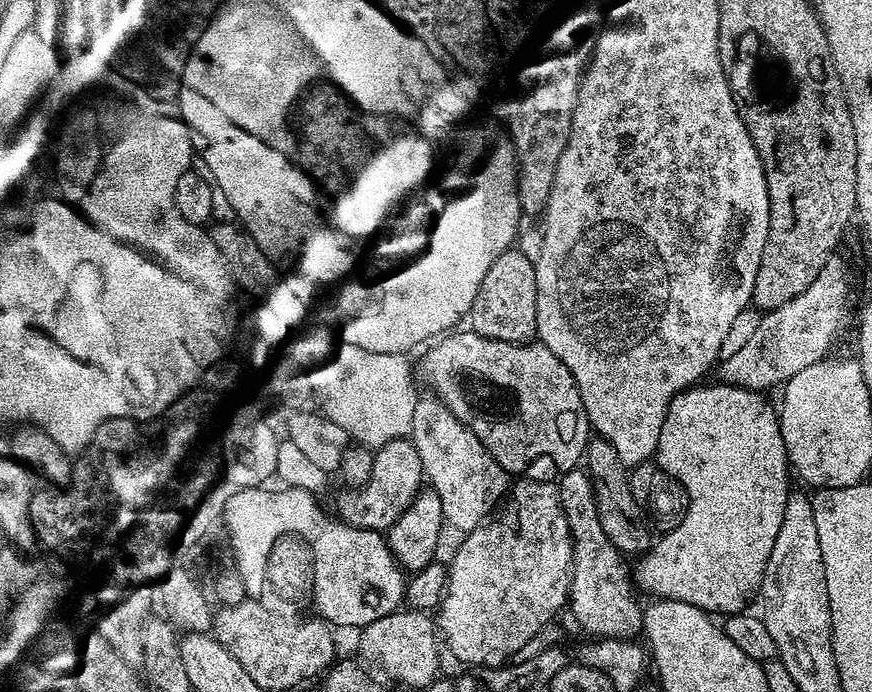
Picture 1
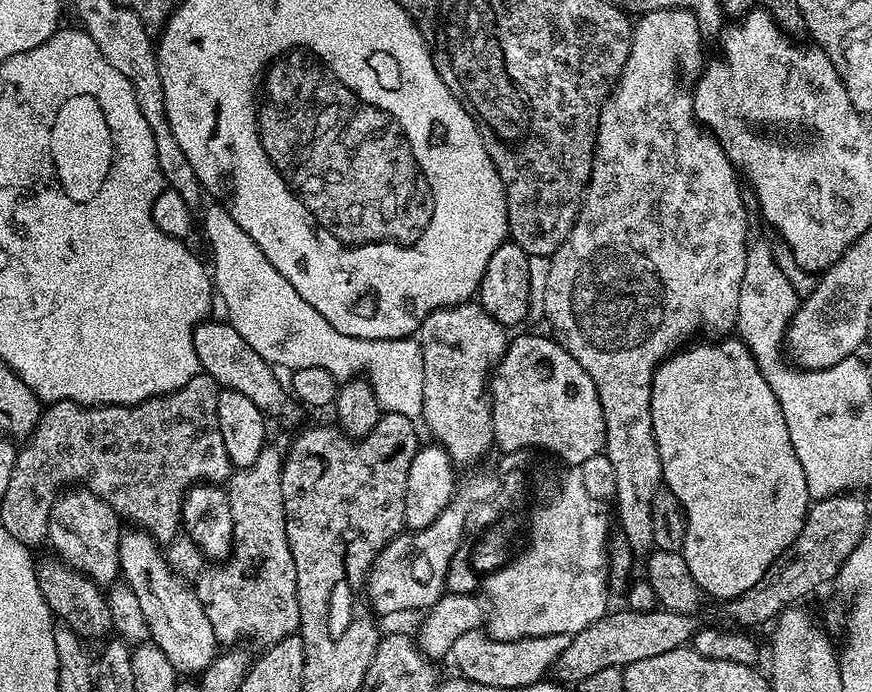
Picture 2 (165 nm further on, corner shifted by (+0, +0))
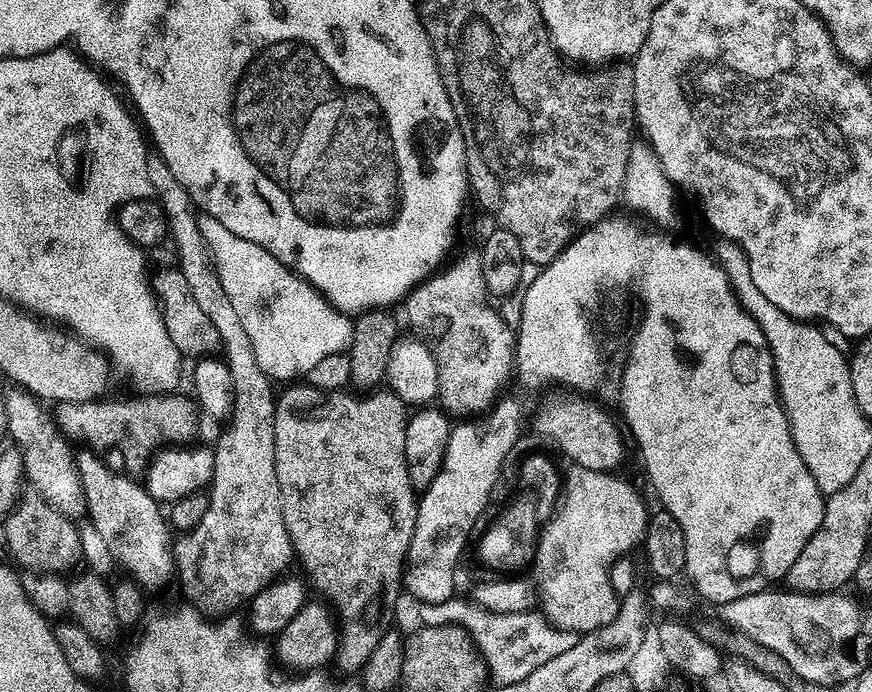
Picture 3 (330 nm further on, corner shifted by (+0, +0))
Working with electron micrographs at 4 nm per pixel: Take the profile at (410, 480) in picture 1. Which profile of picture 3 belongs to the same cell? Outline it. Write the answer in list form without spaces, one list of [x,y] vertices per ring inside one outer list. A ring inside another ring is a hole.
[[[296,382],[283,393],[282,391],[276,398],[276,409],[274,410],[274,460],[278,470],[278,490],[282,494],[282,518],[286,522],[286,530],[290,534],[292,551],[295,559],[304,566],[307,574],[312,578],[310,584],[313,589],[321,592],[319,595],[328,601],[342,617],[338,631],[340,633],[340,647],[334,657],[335,663],[341,664],[344,668],[363,669],[370,654],[382,636],[390,628],[388,619],[392,616],[392,611],[396,608],[396,603],[402,596],[402,585],[404,573],[406,571],[406,561],[410,542],[414,534],[416,525],[416,505],[418,503],[417,489],[413,488],[410,482],[410,474],[406,470],[406,426],[410,415],[402,398],[398,398],[391,390],[372,390],[367,394],[356,394],[351,396],[351,391],[341,390],[339,392],[329,392],[321,395],[320,401],[316,404],[317,389],[307,382]]]

